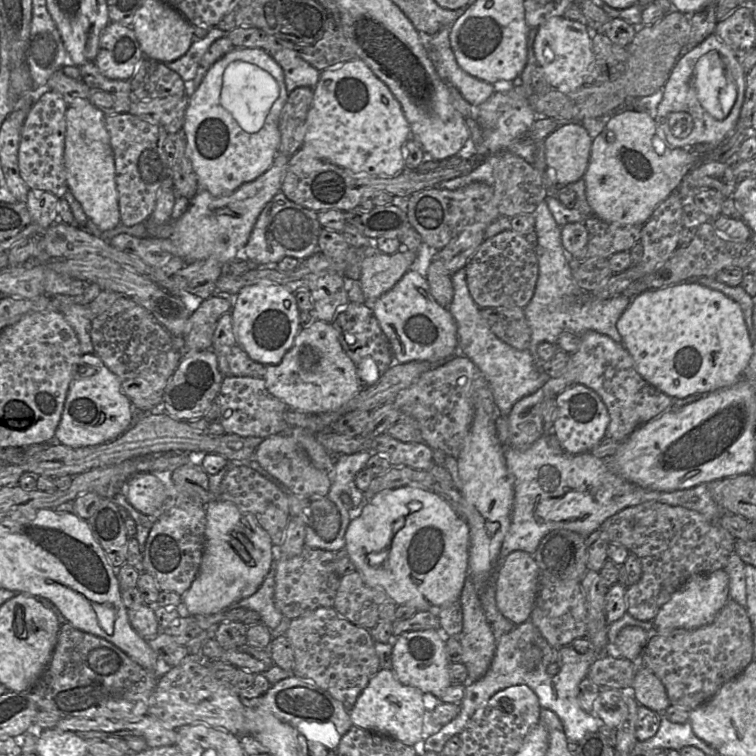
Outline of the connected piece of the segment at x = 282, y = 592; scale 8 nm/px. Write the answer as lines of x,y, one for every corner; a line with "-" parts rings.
307,546
294,557
278,557
275,566
274,602
283,616
296,619
319,607
333,607
341,578
335,572
334,560
334,551

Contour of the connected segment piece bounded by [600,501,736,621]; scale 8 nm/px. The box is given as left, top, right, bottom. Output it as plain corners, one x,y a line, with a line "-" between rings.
649,501
629,506
607,518
600,526
609,542
624,545
641,561
642,574
638,582
627,587
627,611
633,618
653,621
660,608
672,594
690,577
724,569
728,558
735,553
736,539
720,524
712,523
702,514
681,506

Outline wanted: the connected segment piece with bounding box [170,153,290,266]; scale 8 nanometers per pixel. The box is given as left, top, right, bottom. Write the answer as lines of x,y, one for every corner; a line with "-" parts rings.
278,153
272,166
264,174
251,182
241,185
229,195
215,197
207,190
200,189
190,200
189,206
184,214
176,221
172,221
172,235
170,238
185,261
191,263
197,260
214,258
226,266
234,260
237,254
247,244
253,227
266,204
281,191
281,185
289,165
289,159
290,157

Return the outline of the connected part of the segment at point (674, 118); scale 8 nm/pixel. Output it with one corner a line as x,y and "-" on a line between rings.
715,33
692,47
684,47
664,85
661,100
656,106
654,119
672,147
693,147
695,144
718,144
736,127
744,102
746,71
740,59

